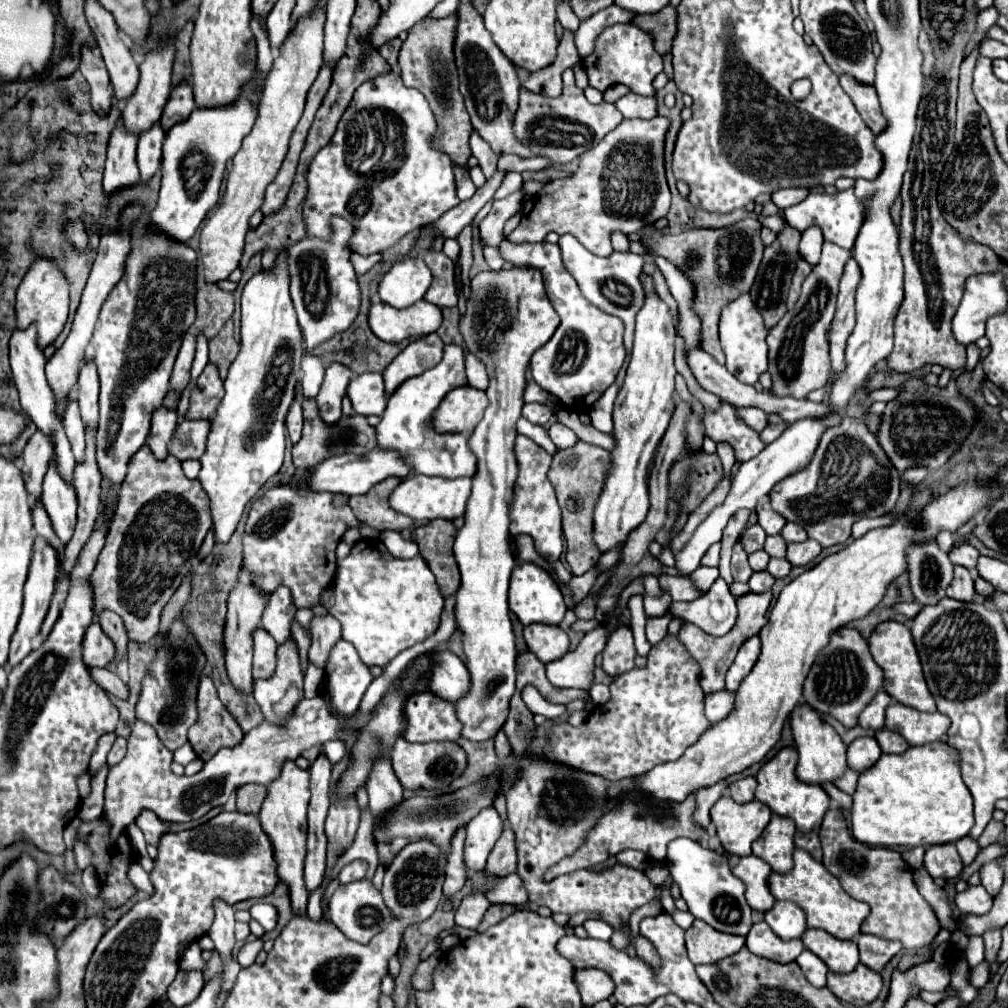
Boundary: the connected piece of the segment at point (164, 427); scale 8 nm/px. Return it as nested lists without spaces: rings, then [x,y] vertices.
[[[161,404],[161,408],[157,408],[157,412],[153,412],[149,440],[145,442],[157,460],[165,460],[167,444],[169,444],[169,438],[171,438],[175,426],[177,426],[177,404],[173,408]]]

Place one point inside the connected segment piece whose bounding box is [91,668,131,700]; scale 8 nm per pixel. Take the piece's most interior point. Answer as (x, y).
(107, 680)

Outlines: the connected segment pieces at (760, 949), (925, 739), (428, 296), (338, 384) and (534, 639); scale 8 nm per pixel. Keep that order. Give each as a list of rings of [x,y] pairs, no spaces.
[[[765,922],[753,924],[745,944],[753,954],[769,958],[779,964],[793,962],[803,950],[801,940],[781,940],[777,934],[773,934],[773,930]]]
[[[899,702],[891,704],[885,716],[885,726],[899,732],[905,740],[909,740],[911,746],[937,742],[951,724],[951,720],[941,712],[925,714]]]
[[[427,250],[423,254],[423,262],[429,266],[433,274],[433,284],[429,286],[429,292],[425,292],[425,300],[435,306],[457,306],[457,294],[455,294],[455,266],[443,252],[431,252]]]
[[[333,362],[327,372],[325,380],[321,384],[321,390],[317,394],[317,408],[319,416],[325,420],[325,424],[335,424],[343,414],[341,414],[341,400],[345,396],[347,384],[351,380],[351,370]]]
[[[529,624],[525,626],[523,636],[525,636],[529,650],[545,664],[565,656],[569,650],[569,638],[559,626]]]

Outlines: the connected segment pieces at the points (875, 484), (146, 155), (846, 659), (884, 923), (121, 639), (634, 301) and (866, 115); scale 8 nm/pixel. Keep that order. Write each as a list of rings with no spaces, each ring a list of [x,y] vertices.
[[[845,418],[839,426],[829,428],[823,434],[821,444],[819,444],[811,464],[803,472],[787,476],[779,484],[775,484],[769,498],[771,498],[771,506],[775,512],[785,516],[789,522],[803,526],[807,530],[809,538],[817,540],[823,548],[827,548],[827,546],[847,542],[847,538],[851,536],[851,526],[855,524],[855,520],[863,518],[867,514],[867,510],[869,510],[869,516],[883,516],[883,514],[891,512],[899,498],[899,492],[901,492],[899,472],[897,472],[897,468],[893,468],[893,464],[889,464],[889,458],[885,456],[883,448],[877,444],[877,438],[873,434],[869,434],[869,430],[865,428],[865,424],[861,420]]]
[[[153,124],[151,130],[141,134],[137,146],[137,166],[141,172],[141,184],[147,184],[149,178],[159,170],[163,140],[165,140],[165,132],[161,130],[159,124]]]
[[[841,626],[837,632],[833,632],[829,644],[817,654],[803,684],[803,700],[811,708],[821,708],[823,714],[833,716],[845,728],[853,728],[861,710],[871,702],[881,686],[883,670],[873,662],[867,640],[859,634],[859,630]]]
[[[829,810],[825,814],[819,838],[823,846],[823,866],[841,882],[843,890],[851,898],[857,898],[871,908],[867,920],[861,924],[863,934],[881,936],[885,940],[899,940],[905,950],[921,950],[933,942],[941,930],[937,916],[919,894],[913,880],[913,868],[901,858],[899,852],[857,842],[849,834],[845,818],[839,810]]]
[[[101,610],[99,612],[99,622],[101,622],[101,628],[105,630],[105,634],[115,642],[117,660],[121,660],[127,654],[127,642],[129,642],[125,626],[123,626],[123,620],[115,612]]]
[[[569,234],[559,238],[559,248],[561,248],[561,258],[563,258],[565,268],[577,280],[585,298],[589,298],[599,310],[623,320],[625,350],[627,354],[631,354],[635,316],[641,310],[641,304],[645,302],[645,290],[641,288],[641,280],[639,280],[641,268],[643,268],[643,256],[637,256],[633,252],[627,252],[627,254],[613,252],[609,258],[599,258],[599,256],[593,256],[587,248],[583,248],[583,244],[579,244]]]
[[[841,76],[841,86],[853,100],[857,112],[861,114],[865,124],[871,128],[871,132],[875,132],[875,134],[881,132],[881,128],[885,128],[885,118],[881,116],[881,106],[879,106],[875,88],[859,84],[849,76]]]

